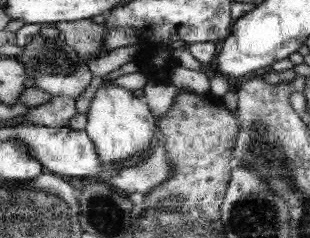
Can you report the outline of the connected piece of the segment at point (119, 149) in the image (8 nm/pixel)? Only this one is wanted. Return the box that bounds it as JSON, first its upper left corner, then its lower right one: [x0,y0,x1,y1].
[85,84,158,166]

